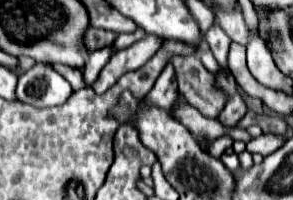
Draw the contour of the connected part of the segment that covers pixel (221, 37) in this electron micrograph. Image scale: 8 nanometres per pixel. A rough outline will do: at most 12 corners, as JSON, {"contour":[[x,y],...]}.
{"contour":[[217,24],[207,30],[205,38],[221,66],[227,66],[231,44]]}

